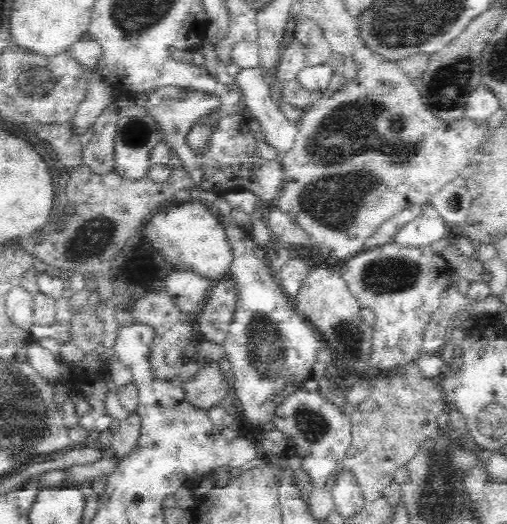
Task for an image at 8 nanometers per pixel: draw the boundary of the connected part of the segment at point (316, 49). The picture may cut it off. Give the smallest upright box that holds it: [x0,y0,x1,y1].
[295,18,331,66]

